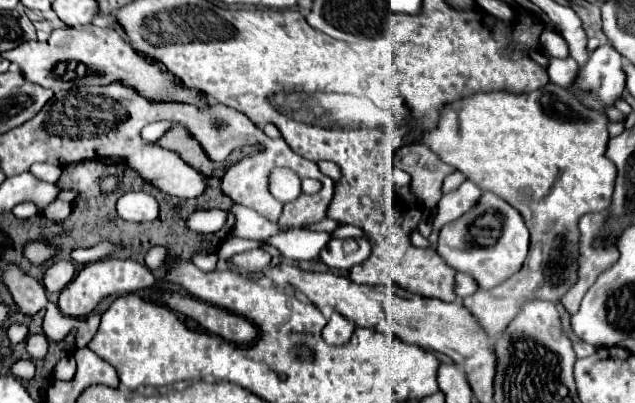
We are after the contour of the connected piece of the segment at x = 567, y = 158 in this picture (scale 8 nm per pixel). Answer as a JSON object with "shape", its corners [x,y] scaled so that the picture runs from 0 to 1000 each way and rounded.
{"shape":[[[861,206],[836,231],[802,231],[802,226],[770,226],[770,231],[742,231],[723,251],[710,251],[691,270],[688,315],[666,330],[660,355],[672,355],[685,385],[701,404],[726,424],[742,444],[757,474],[773,474],[805,504],[836,578],[836,613],[827,658],[805,692],[792,697],[773,722],[754,717],[748,732],[729,742],[729,762],[754,792],[754,811],[767,821],[770,836],[783,836],[814,782],[817,762],[830,742],[858,742],[880,747],[887,727],[909,697],[909,543],[921,529],[953,524],[962,509],[965,459],[969,459],[969,409],[953,390],[956,370],[956,285],[924,275],[906,251],[890,216]]]}

